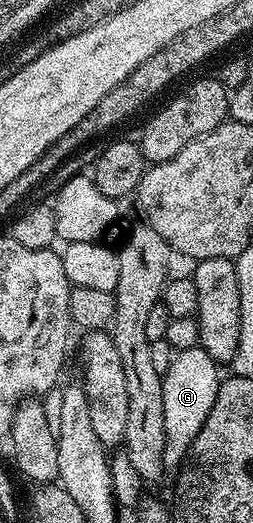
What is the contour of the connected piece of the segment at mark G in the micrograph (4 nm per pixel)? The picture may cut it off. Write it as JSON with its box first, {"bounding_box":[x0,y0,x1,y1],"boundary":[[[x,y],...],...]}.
{"bounding_box":[163,345,221,467],"boundary":[[[198,345],[185,348],[174,355],[168,370],[163,375],[163,400],[165,404],[165,456],[164,467],[178,467],[187,457],[187,450],[197,440],[197,432],[201,432],[201,424],[209,417],[213,409],[213,400],[217,400],[217,392],[221,381],[220,363],[215,362]]]}

